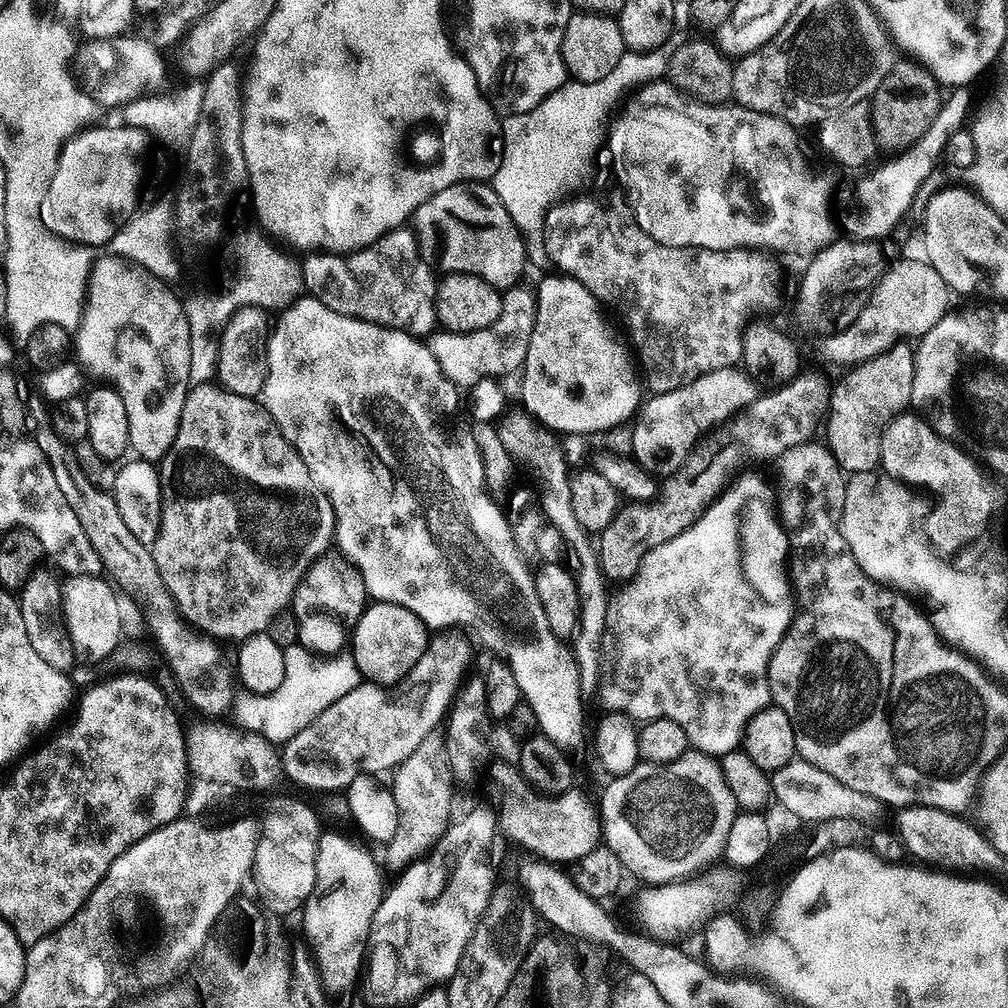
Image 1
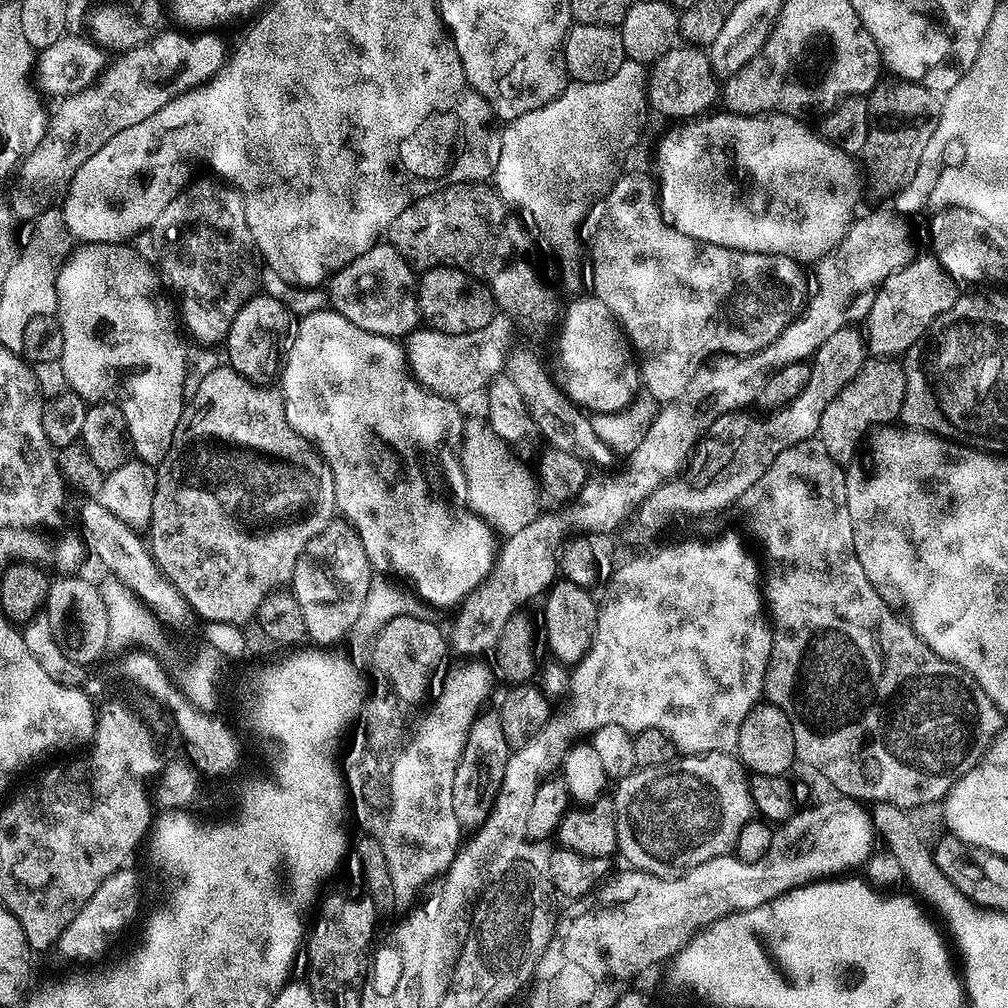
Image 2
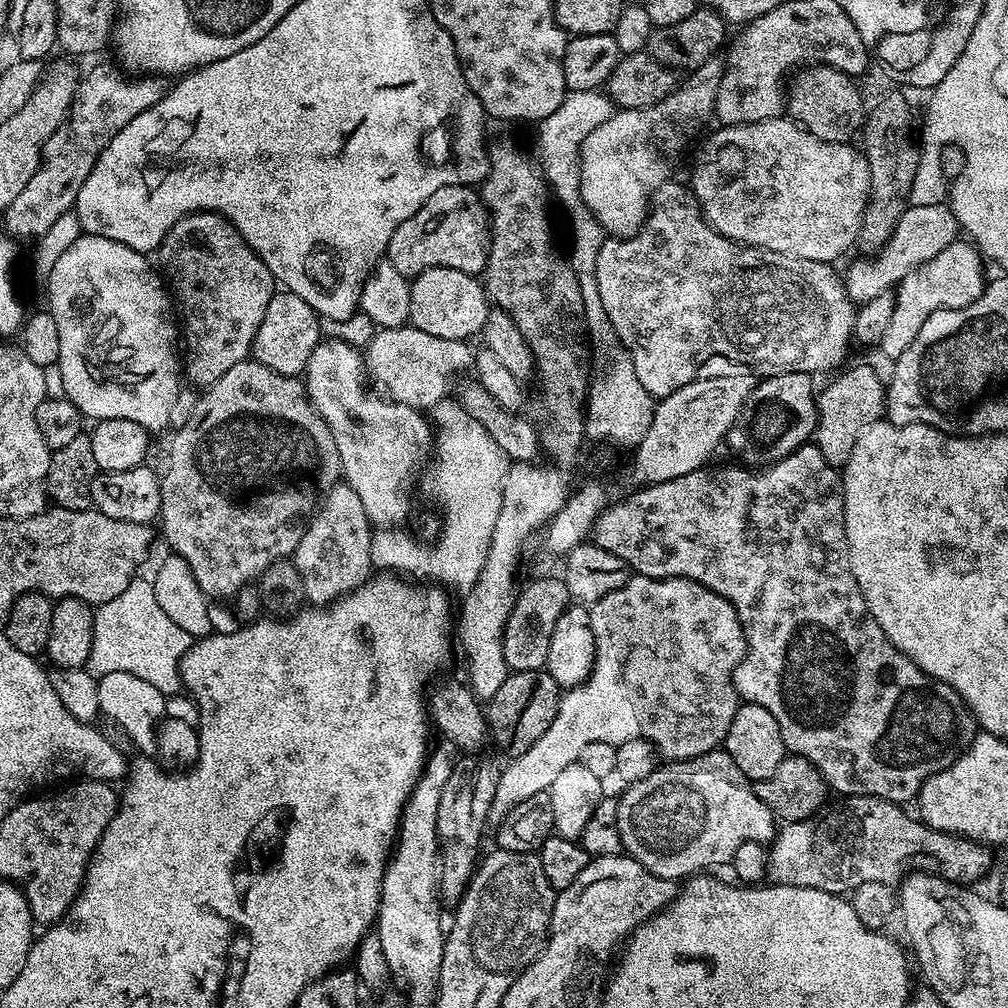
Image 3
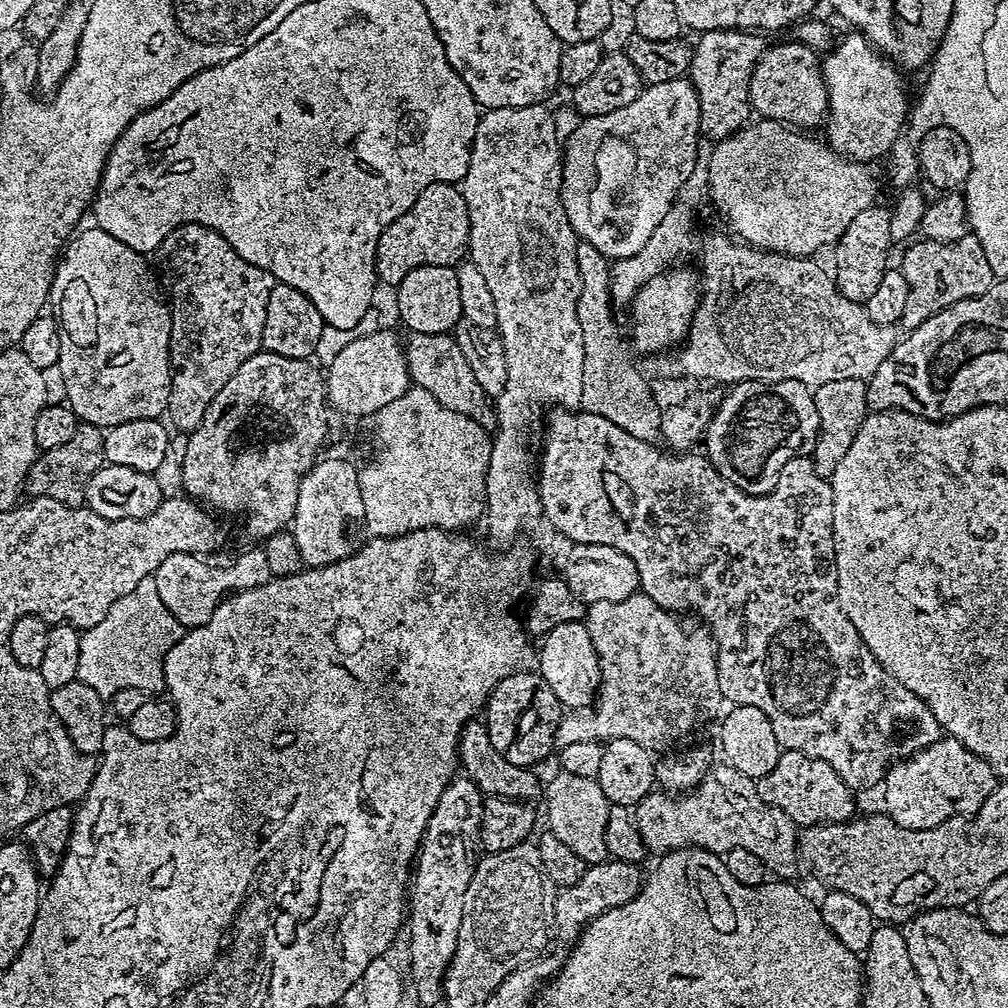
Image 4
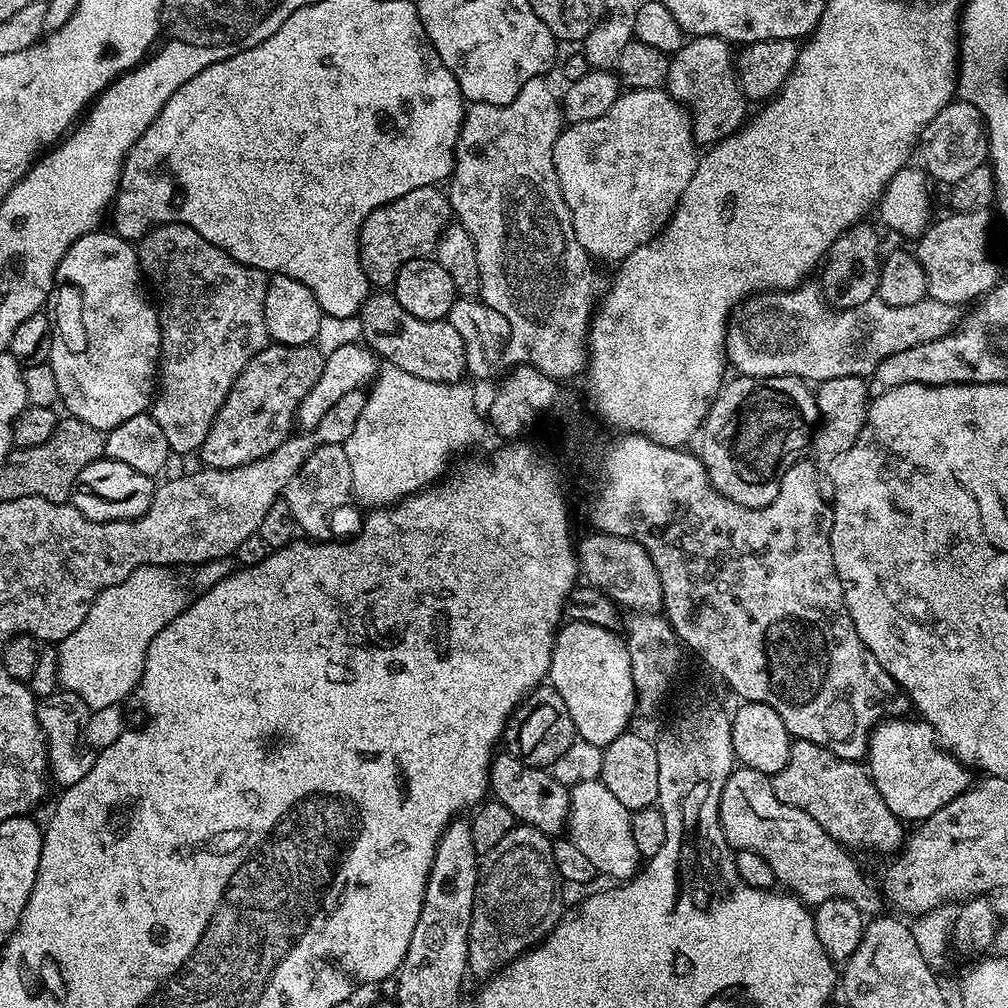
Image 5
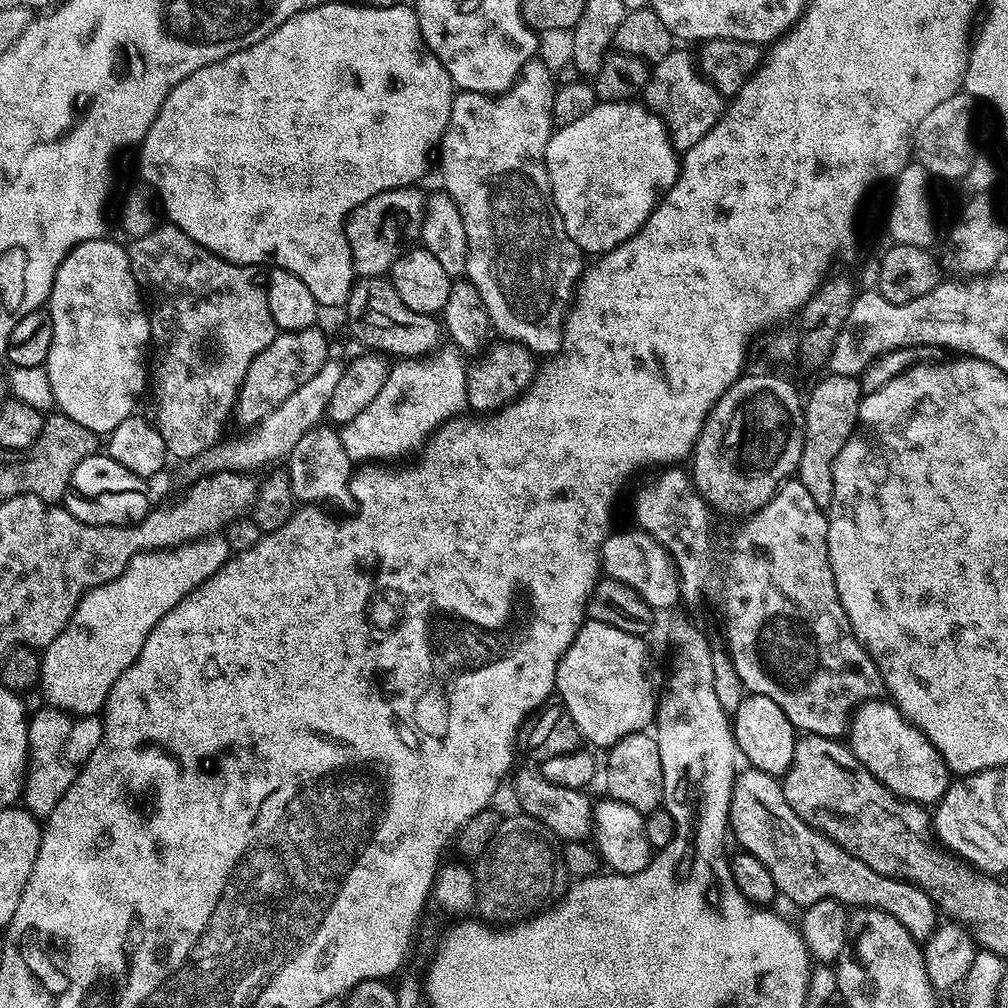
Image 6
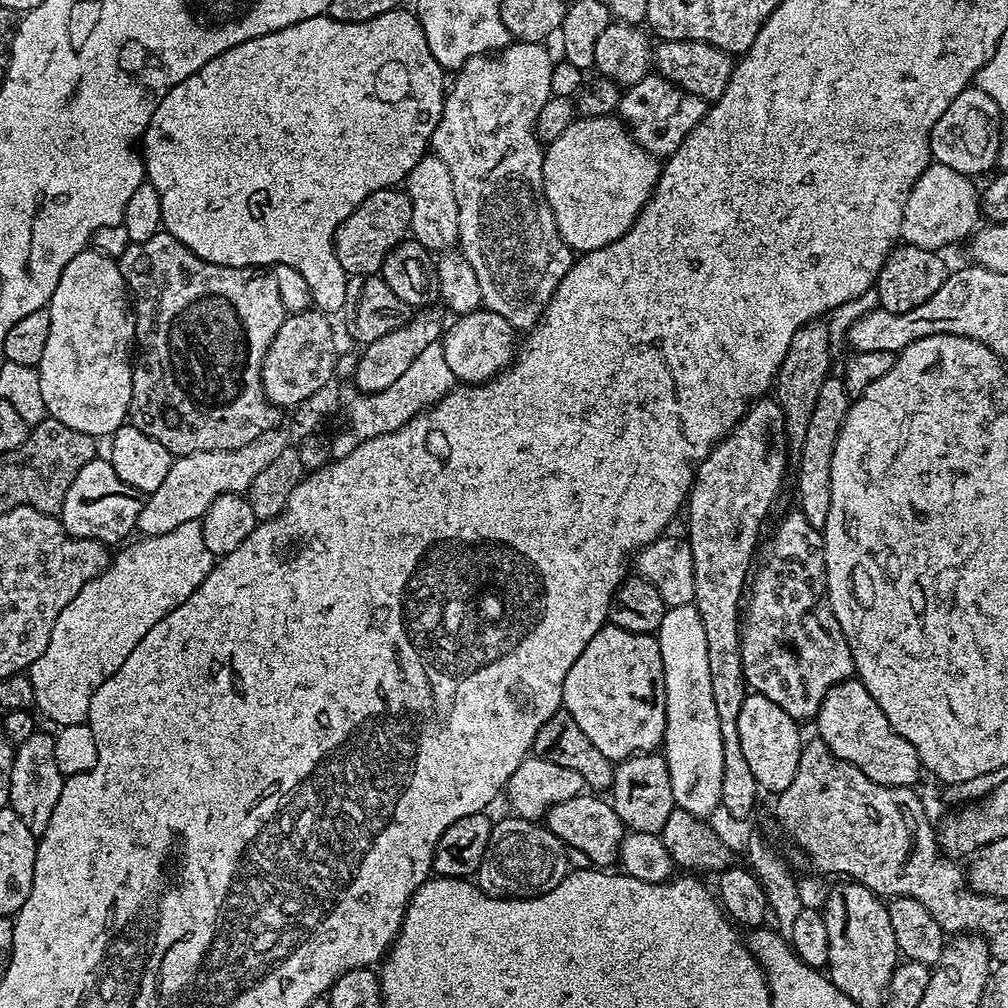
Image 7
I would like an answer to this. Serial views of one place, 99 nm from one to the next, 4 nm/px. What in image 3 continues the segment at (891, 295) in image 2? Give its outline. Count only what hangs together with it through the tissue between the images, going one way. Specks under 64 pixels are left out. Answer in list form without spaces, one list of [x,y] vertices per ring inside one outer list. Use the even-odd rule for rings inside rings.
[[[957,238],[934,258],[906,274],[895,289],[894,314],[890,314],[890,326],[886,326],[886,334],[882,334],[879,351],[884,351],[889,358],[900,356],[906,346],[914,342],[918,330],[922,330],[922,322],[926,322],[930,314],[938,310],[958,310],[962,306],[970,306],[970,302],[977,300],[986,287],[983,263],[985,261],[975,244]]]

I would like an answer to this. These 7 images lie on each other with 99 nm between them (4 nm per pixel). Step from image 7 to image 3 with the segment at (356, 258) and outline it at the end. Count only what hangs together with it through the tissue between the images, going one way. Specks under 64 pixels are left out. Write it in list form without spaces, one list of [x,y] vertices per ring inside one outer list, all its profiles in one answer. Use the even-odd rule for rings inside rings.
[[[451,184],[442,186],[442,190],[434,190],[434,194],[430,194],[430,198],[426,198],[426,202],[421,205],[419,210],[410,218],[406,218],[398,226],[398,230],[394,230],[388,243],[386,260],[387,263],[394,266],[394,270],[398,270],[398,274],[409,278],[414,278],[419,272],[425,272],[431,268],[453,268],[479,277],[488,264],[489,243],[490,213],[485,208],[477,189],[466,184]]]

